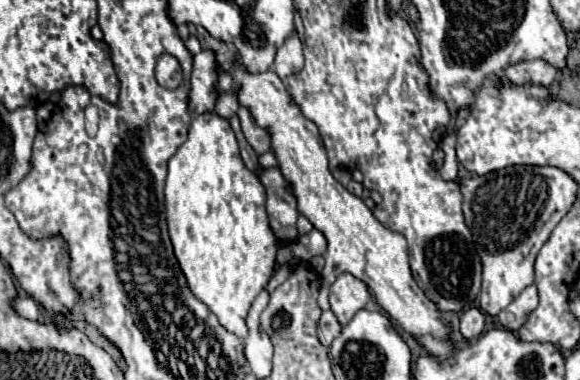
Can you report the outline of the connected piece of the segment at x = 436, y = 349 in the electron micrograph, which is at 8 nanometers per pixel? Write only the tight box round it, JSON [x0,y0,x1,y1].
[198,27,452,359]

